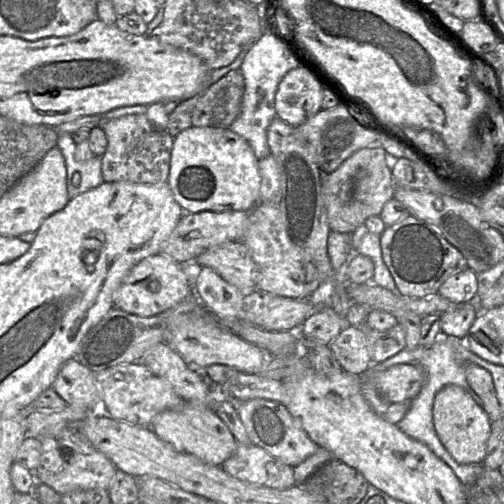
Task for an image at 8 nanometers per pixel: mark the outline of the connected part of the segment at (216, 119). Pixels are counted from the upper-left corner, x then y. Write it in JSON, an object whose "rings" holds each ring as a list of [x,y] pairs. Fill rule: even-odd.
{"rings":[[[234,69],[223,76],[218,82],[207,87],[196,96],[181,101],[169,114],[167,132],[177,136],[191,127],[221,127],[228,129],[238,117],[245,90],[244,76],[241,69]]]}

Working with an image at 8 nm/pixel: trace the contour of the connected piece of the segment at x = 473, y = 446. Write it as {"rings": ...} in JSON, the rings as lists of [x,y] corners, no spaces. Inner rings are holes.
{"rings":[[[447,385],[434,399],[433,421],[438,438],[459,464],[482,462],[491,434],[491,422],[481,405],[471,395],[456,385]]]}

